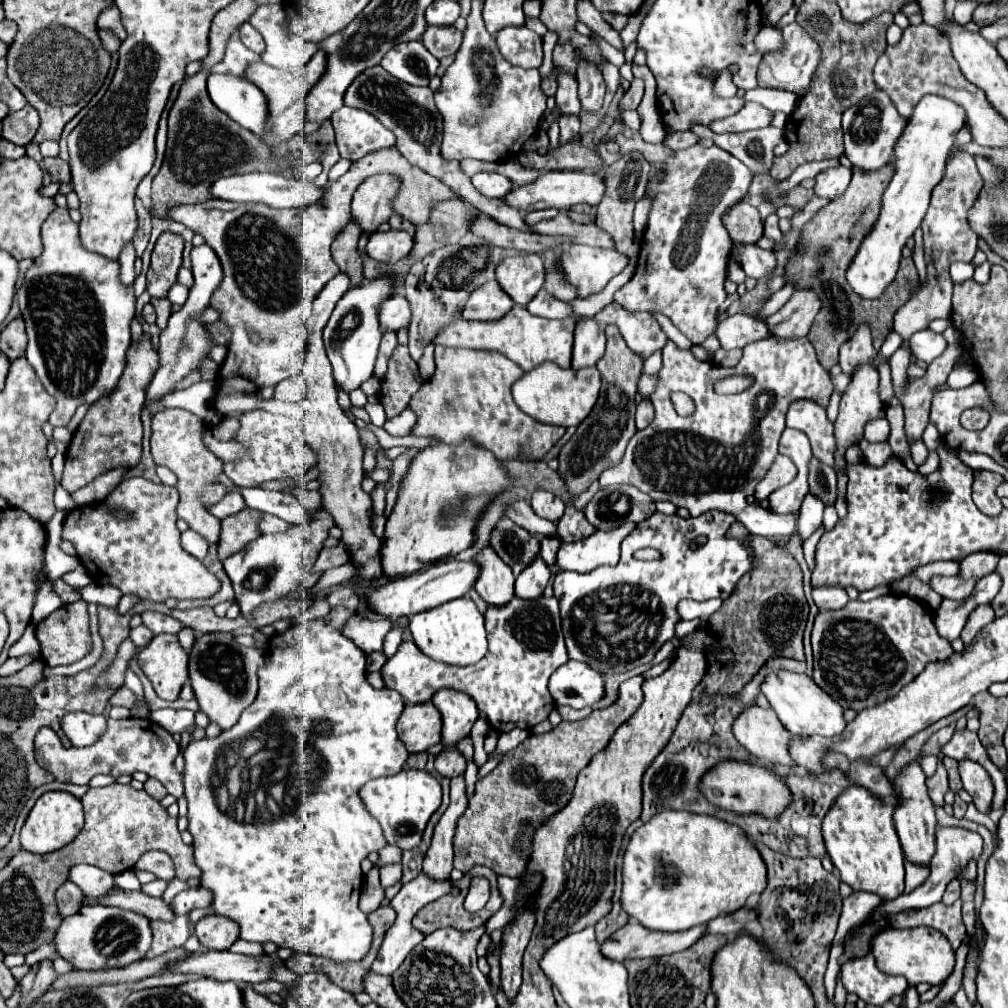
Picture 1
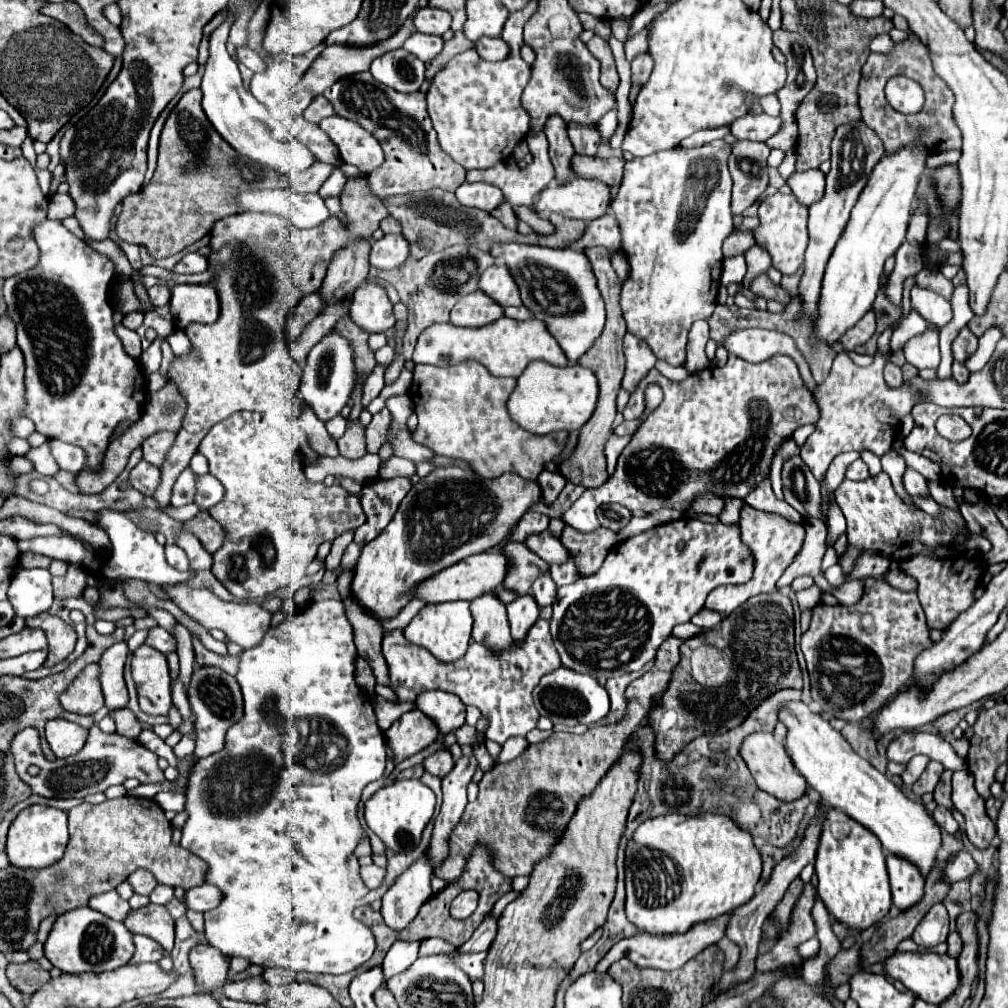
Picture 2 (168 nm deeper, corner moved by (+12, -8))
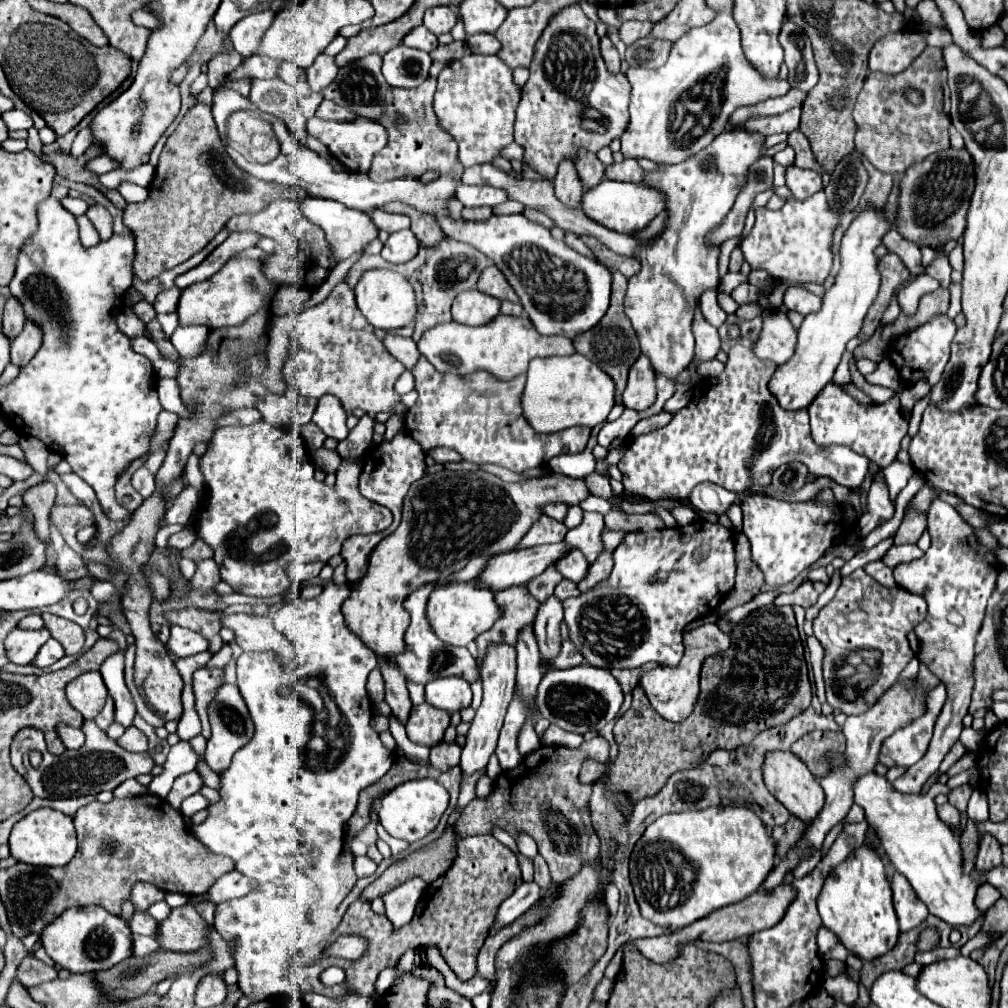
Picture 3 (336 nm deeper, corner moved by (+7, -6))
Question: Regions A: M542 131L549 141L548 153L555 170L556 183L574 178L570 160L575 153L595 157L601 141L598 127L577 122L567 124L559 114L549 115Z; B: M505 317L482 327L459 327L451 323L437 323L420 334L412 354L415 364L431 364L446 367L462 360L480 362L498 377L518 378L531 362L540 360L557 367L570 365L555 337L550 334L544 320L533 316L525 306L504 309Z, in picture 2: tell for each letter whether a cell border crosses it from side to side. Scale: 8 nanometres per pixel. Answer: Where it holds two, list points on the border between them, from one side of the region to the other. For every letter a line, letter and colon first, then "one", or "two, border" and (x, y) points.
A: two, border (567, 124), (568, 138), (576, 152)
B: two, border (505, 317), (508, 316), (519, 320), (533, 317)

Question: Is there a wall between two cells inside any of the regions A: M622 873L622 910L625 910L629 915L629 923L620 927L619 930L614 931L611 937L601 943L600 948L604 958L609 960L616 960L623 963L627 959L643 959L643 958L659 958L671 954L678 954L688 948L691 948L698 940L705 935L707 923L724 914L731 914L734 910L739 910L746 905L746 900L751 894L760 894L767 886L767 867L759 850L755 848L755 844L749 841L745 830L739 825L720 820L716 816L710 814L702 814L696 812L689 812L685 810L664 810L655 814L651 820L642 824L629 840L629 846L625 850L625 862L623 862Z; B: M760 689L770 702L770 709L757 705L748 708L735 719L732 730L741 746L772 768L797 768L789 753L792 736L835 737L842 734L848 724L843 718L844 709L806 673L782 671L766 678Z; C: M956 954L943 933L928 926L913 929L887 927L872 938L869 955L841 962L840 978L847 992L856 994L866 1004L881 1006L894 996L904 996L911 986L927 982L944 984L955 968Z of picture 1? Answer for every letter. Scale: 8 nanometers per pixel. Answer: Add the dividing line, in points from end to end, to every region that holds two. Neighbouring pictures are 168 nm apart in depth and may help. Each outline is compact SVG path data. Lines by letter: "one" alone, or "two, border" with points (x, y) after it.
A: two, border (630, 919), (635, 918), (648, 928), (664, 931), (680, 931), (695, 925), (706, 924)
B: two, border (770, 709), (774, 711), (780, 723), (792, 735)
C: two, border (870, 952), (880, 969), (885, 973), (902, 975), (910, 985)

